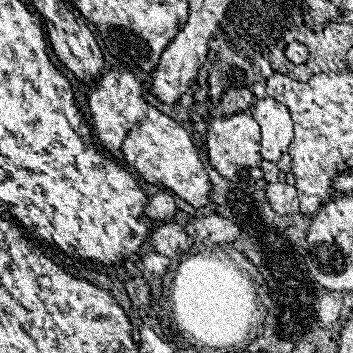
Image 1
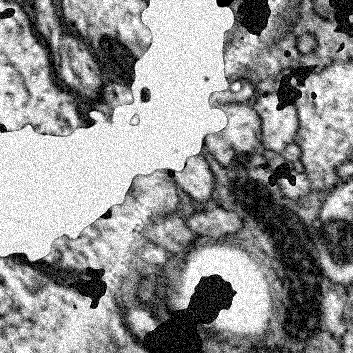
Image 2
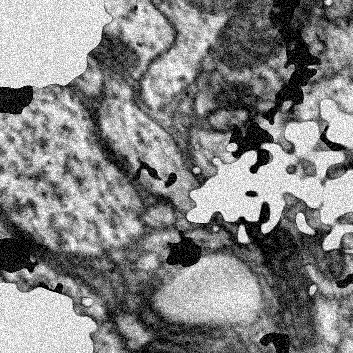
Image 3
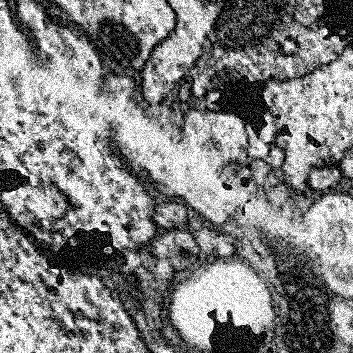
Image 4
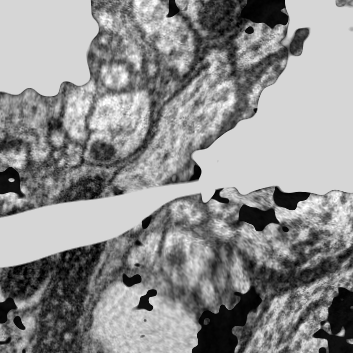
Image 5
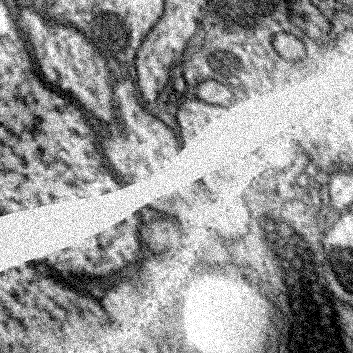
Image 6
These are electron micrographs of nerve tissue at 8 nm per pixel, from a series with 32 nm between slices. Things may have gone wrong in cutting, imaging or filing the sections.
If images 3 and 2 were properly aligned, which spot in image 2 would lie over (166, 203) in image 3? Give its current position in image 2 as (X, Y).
(170, 183)

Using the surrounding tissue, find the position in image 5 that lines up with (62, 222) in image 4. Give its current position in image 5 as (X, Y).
(314, 241)

